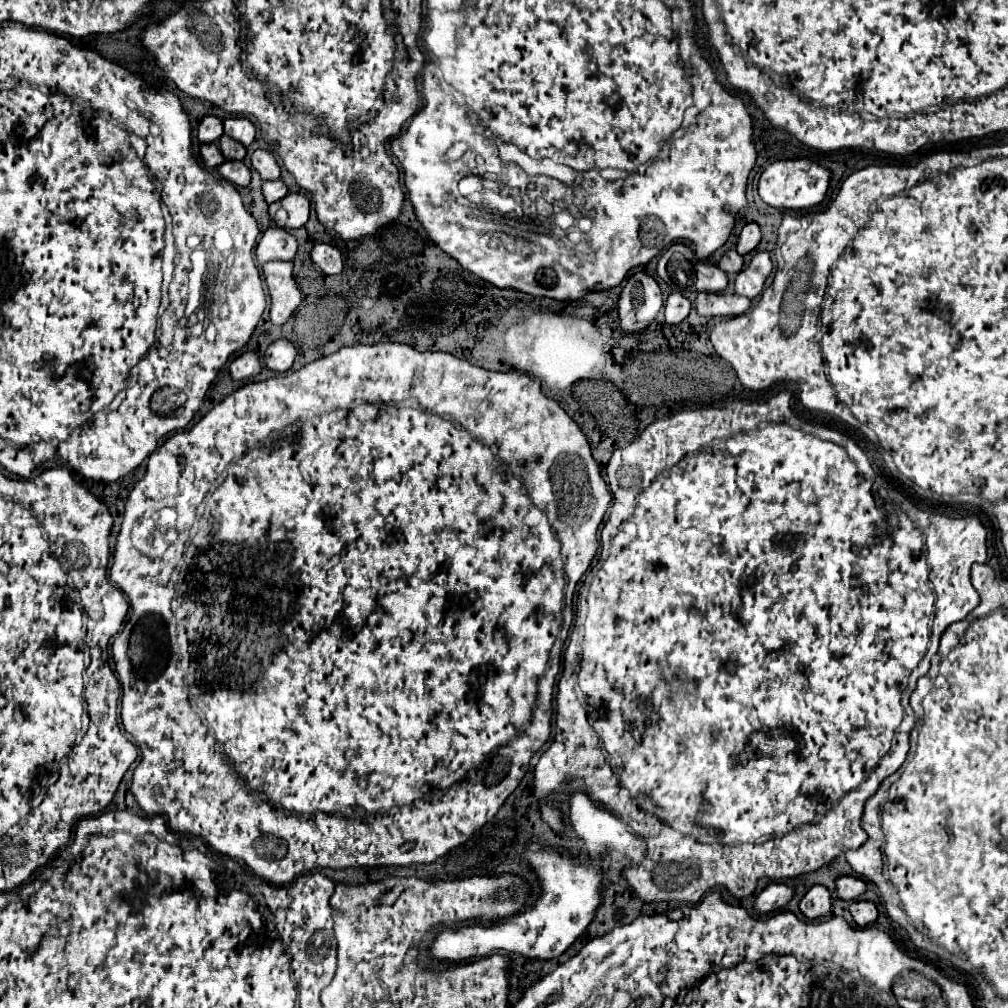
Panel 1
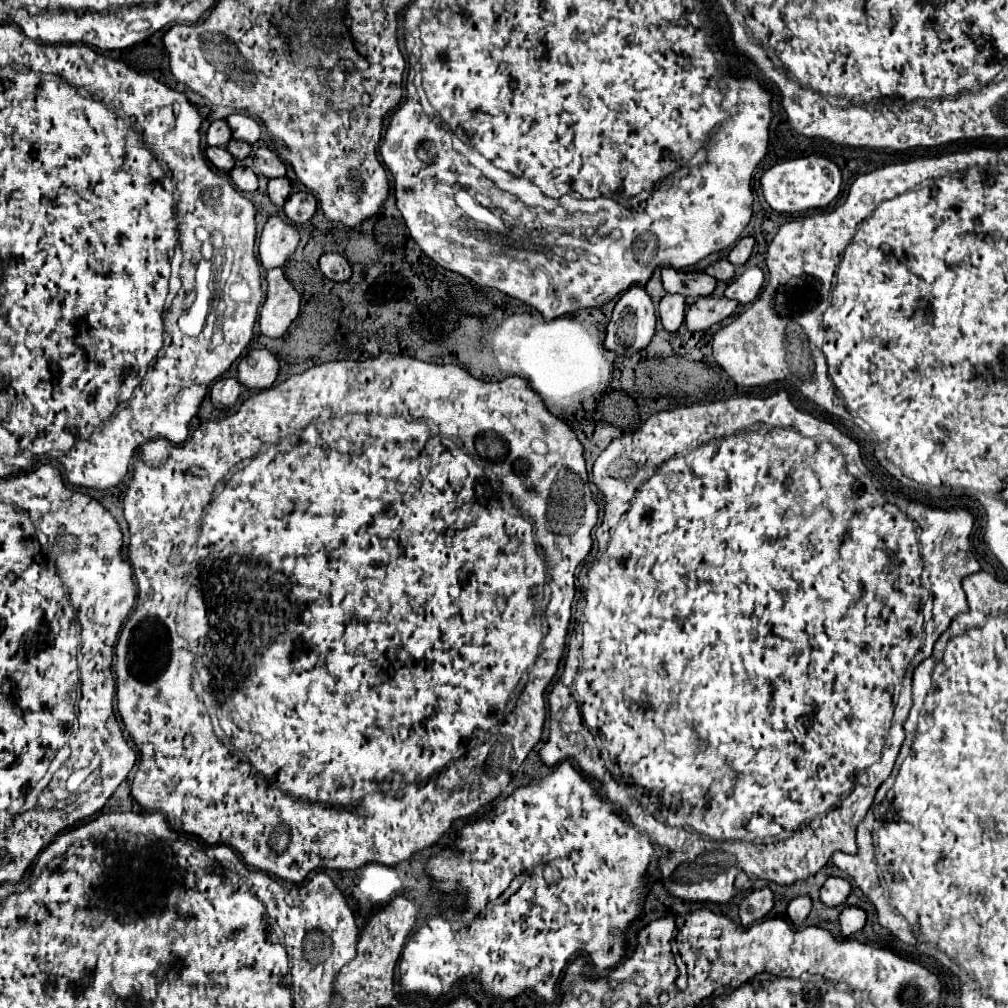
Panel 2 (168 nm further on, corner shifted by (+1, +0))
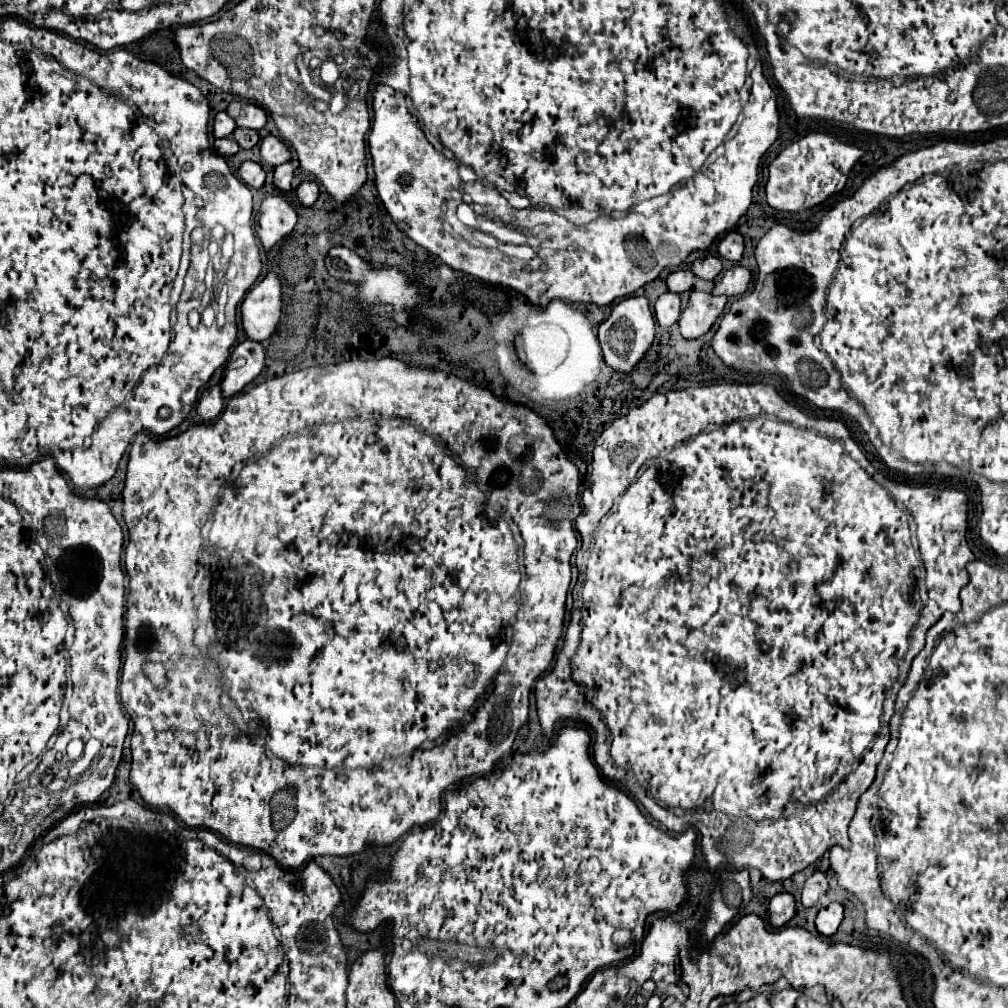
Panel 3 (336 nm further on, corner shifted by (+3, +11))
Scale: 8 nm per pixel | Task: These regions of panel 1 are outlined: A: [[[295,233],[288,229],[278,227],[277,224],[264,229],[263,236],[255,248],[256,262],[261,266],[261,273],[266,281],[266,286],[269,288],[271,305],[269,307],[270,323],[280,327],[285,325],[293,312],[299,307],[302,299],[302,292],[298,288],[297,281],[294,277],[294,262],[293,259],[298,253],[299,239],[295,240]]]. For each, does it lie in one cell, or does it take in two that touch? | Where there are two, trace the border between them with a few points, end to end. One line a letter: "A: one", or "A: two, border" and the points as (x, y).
A: two, border (292, 261), (270, 259), (261, 266)

